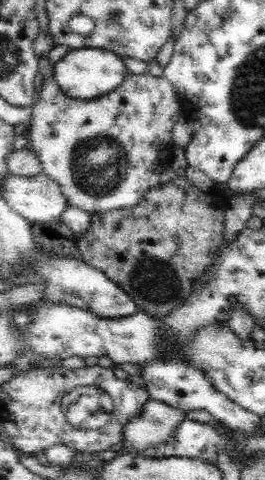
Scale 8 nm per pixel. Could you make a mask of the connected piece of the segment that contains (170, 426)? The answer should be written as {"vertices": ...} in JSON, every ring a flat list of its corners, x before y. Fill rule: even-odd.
{"vertices":[[149,399,141,411,124,425,120,453,141,456,141,451,146,448,160,446,186,420,187,413]]}

